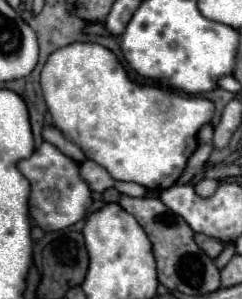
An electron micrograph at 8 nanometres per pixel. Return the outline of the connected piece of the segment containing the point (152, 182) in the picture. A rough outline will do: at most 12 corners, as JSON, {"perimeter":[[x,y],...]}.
{"perimeter":[[96,43],[54,51],[54,125],[116,181],[180,179],[208,99],[134,83]]}

